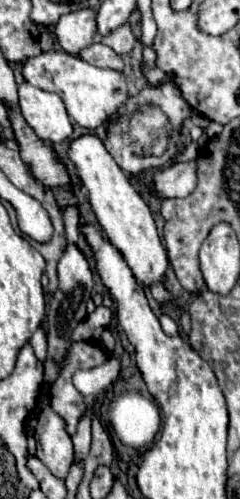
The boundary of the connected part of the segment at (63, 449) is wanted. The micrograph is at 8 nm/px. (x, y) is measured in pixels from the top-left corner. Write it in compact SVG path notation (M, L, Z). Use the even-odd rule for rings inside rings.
M45 406L39 414L39 424L35 428L35 438L39 444L37 458L51 470L53 476L65 480L75 458L71 436L65 432L65 422Z

